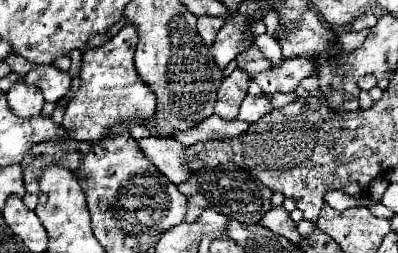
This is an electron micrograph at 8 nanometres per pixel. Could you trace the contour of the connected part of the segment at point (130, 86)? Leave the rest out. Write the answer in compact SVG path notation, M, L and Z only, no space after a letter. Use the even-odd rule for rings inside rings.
M125 24L107 44L89 48L83 54L81 66L81 88L75 98L67 104L63 128L75 140L99 142L105 132L127 118L151 118L155 114L155 94L151 88L135 74L133 52L137 44L137 30L131 24Z

